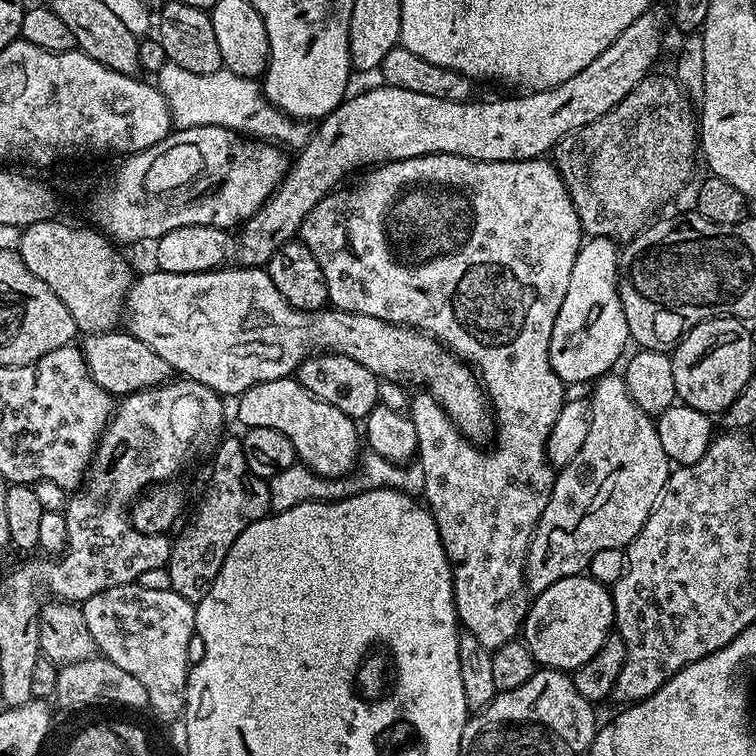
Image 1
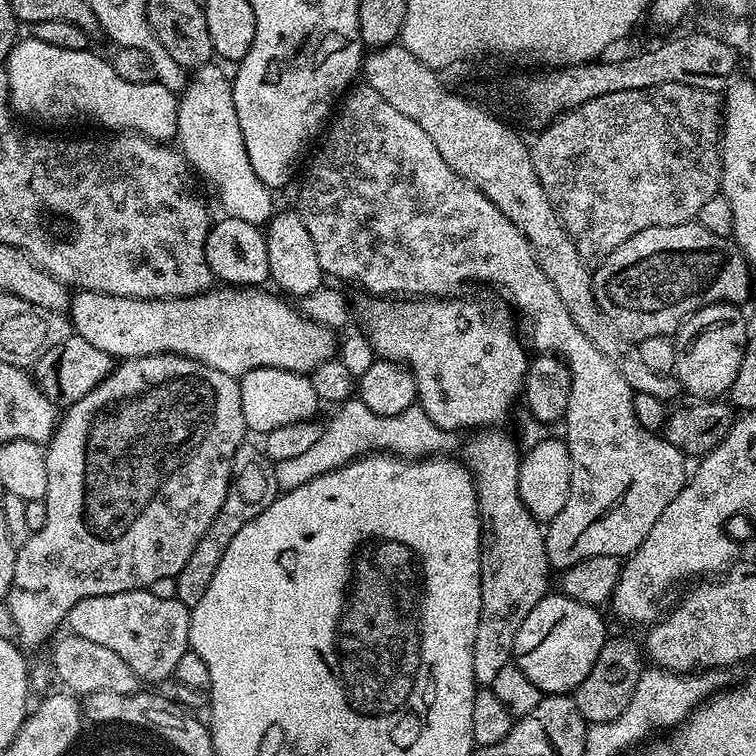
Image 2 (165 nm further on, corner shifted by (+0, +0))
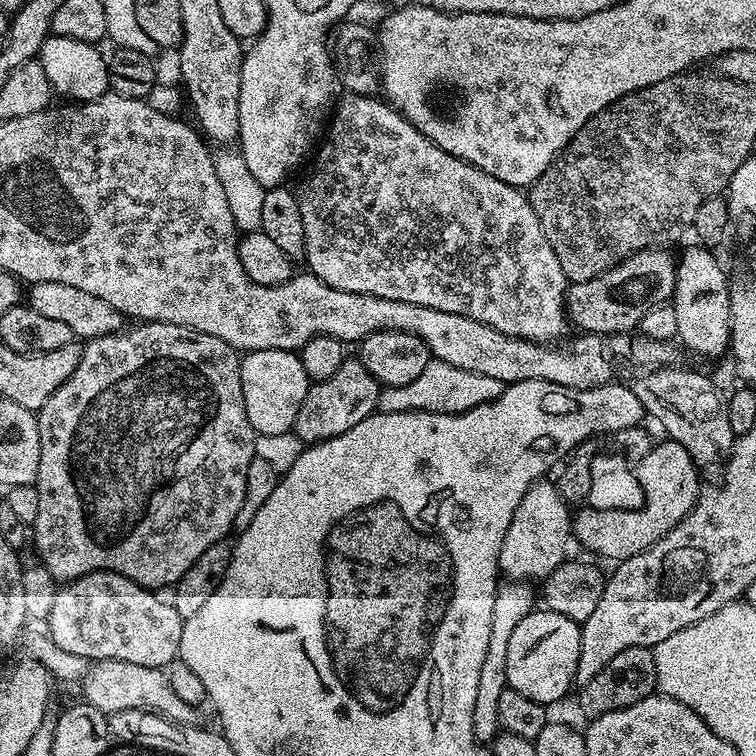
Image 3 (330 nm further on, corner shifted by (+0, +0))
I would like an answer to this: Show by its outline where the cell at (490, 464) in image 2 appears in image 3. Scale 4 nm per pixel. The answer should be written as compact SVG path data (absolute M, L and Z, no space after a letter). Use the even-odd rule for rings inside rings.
M504 582L499 585L494 598L494 618L490 626L490 646L486 650L486 662L482 662L482 674L478 677L478 698L474 698L472 711L472 739L477 745L488 746L501 731L498 722L498 698L502 698L506 682L506 649L510 647L510 637L514 634L514 626L522 622L534 611L532 592L527 583Z

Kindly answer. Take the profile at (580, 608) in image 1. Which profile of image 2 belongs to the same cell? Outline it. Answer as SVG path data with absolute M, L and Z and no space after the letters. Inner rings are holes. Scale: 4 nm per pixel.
M563 594L544 596L526 622L518 626L518 638L514 638L512 658L514 663L538 686L541 694L572 694L590 674L590 666L598 662L598 654L606 639L601 609L576 601Z

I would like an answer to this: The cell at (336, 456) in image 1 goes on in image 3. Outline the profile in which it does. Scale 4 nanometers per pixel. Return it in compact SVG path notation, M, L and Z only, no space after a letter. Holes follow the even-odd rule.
M254 350L243 353L240 362L240 385L250 426L261 436L293 431L302 398L306 398L310 381L295 351Z

